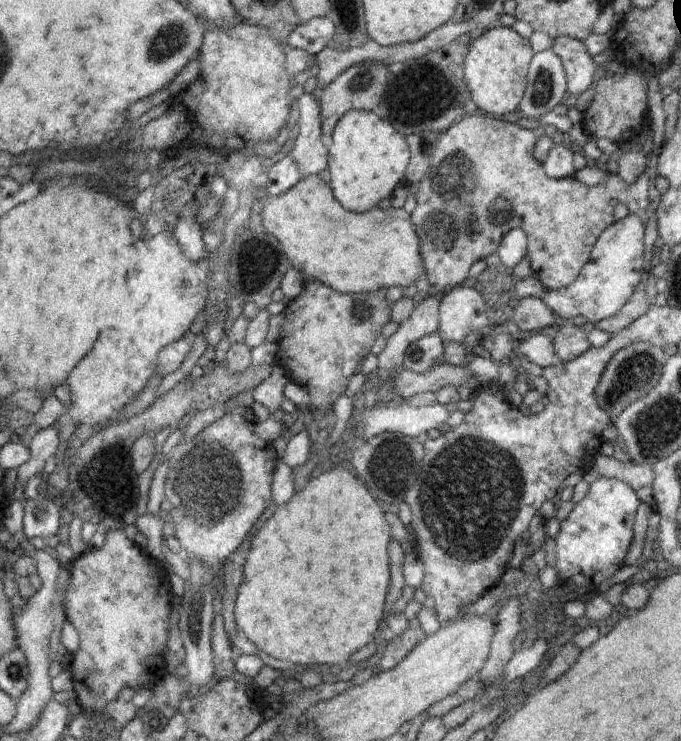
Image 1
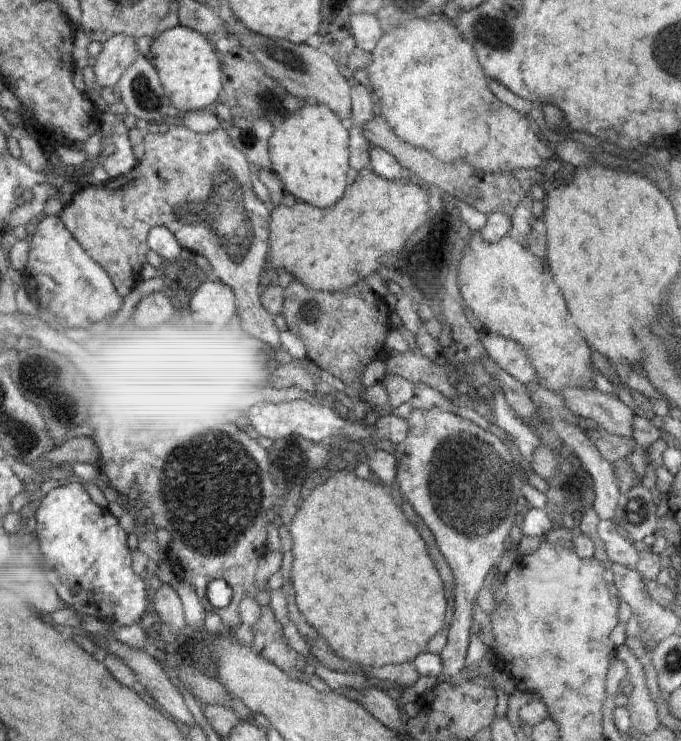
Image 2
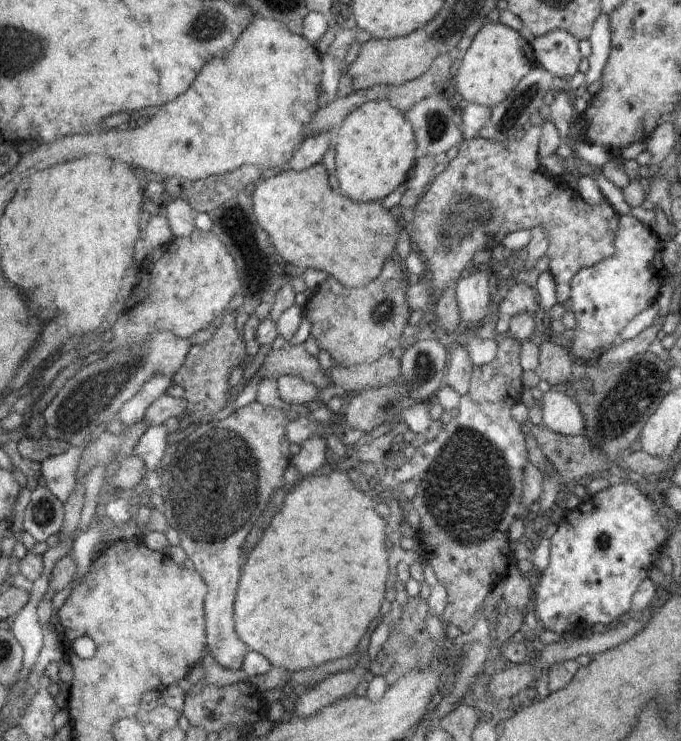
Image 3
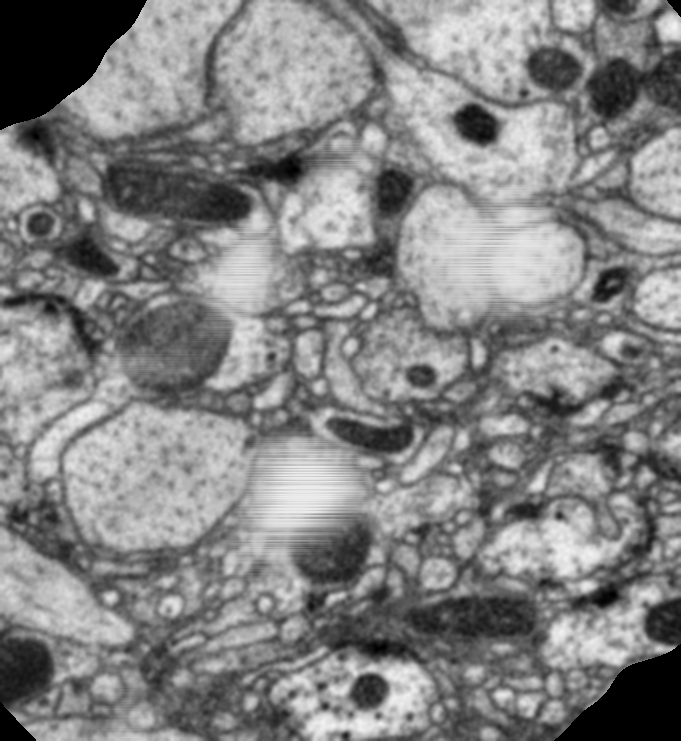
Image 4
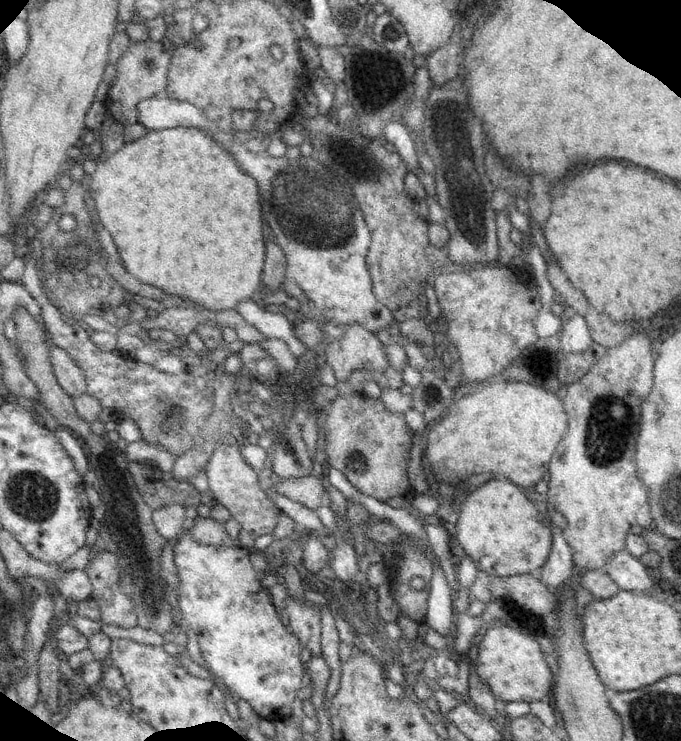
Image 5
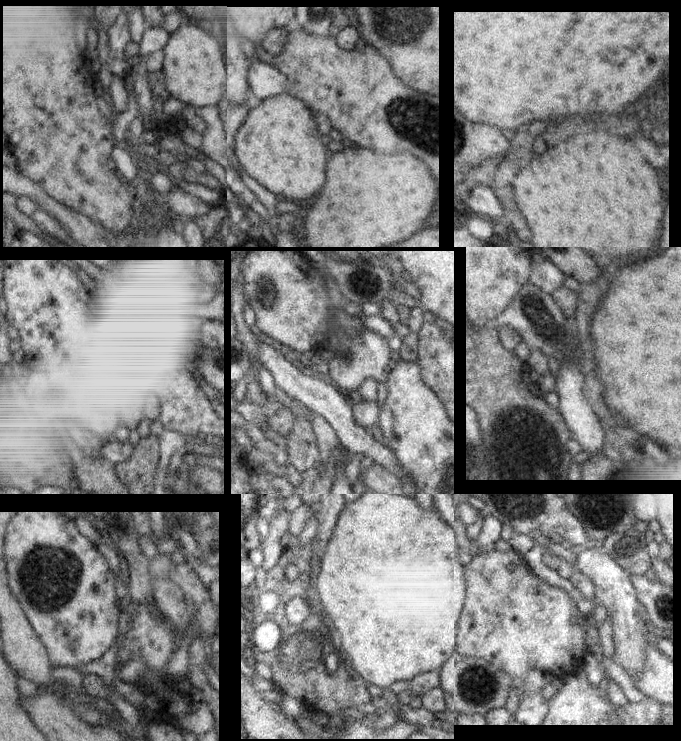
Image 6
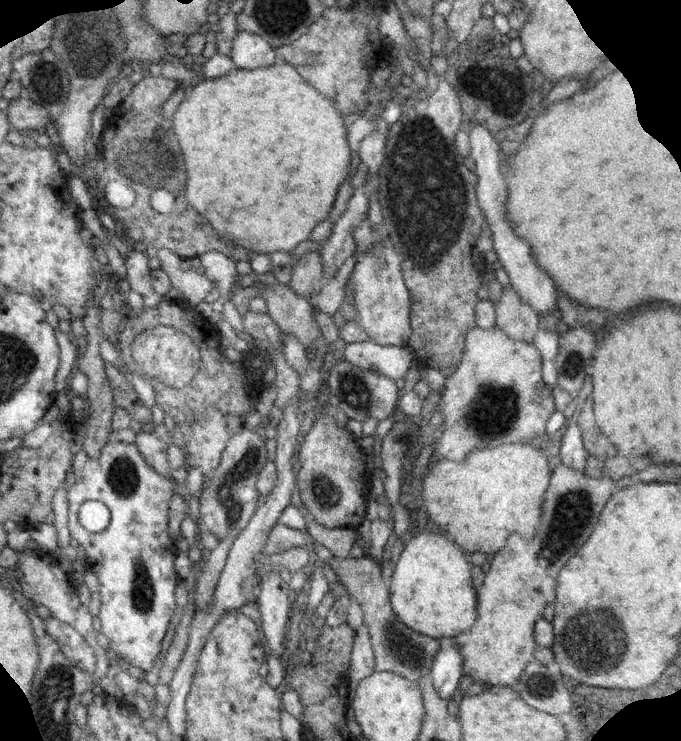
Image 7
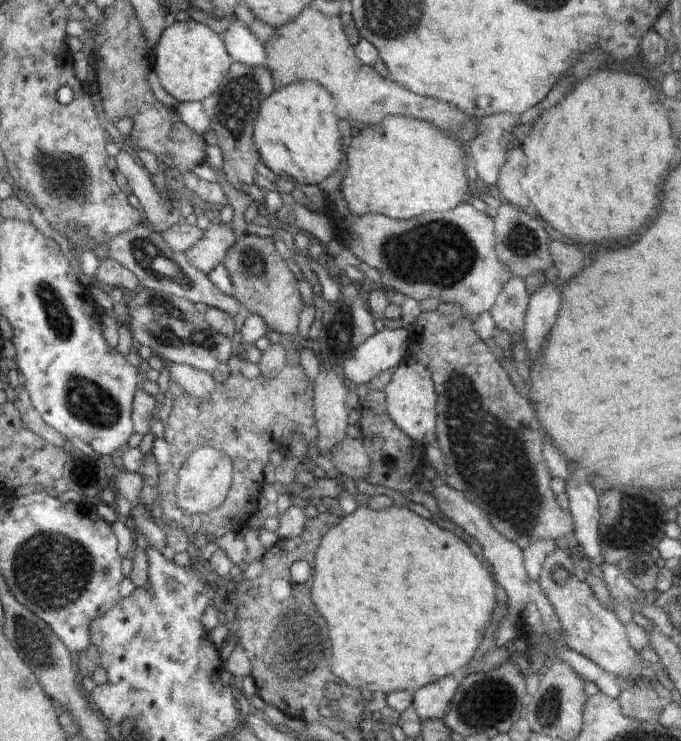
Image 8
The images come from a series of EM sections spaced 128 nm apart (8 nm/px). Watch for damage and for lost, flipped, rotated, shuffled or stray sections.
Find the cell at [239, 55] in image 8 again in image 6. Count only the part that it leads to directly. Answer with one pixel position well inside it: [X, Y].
[264, 81]

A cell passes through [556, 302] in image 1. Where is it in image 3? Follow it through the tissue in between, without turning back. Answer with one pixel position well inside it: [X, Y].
[605, 297]

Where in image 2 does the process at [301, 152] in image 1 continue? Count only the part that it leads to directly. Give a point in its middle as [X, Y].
[361, 102]

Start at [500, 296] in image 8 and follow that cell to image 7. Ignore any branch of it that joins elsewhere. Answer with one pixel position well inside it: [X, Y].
[515, 317]

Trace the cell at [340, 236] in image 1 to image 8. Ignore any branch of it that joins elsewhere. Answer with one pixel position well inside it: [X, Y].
[400, 169]

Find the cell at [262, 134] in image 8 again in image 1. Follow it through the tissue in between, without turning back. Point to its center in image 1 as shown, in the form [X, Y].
[367, 157]

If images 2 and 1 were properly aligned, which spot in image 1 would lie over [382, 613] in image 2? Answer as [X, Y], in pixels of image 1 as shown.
[298, 613]

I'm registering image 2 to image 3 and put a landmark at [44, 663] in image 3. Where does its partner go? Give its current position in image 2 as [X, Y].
[636, 663]

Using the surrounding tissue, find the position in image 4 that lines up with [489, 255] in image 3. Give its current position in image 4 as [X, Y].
[523, 415]

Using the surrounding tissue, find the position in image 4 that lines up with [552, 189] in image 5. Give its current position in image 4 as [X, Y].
[232, 114]

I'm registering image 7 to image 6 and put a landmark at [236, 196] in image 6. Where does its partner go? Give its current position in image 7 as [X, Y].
[366, 570]

